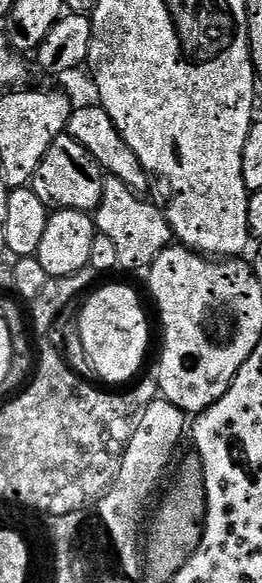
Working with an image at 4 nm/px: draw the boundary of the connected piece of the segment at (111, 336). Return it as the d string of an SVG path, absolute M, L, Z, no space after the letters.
M106 285L99 293L93 293L85 298L86 306L78 321L82 349L104 380L133 382L139 376L138 368L150 345L150 325L146 322L142 301L138 298L137 291L126 285Z

